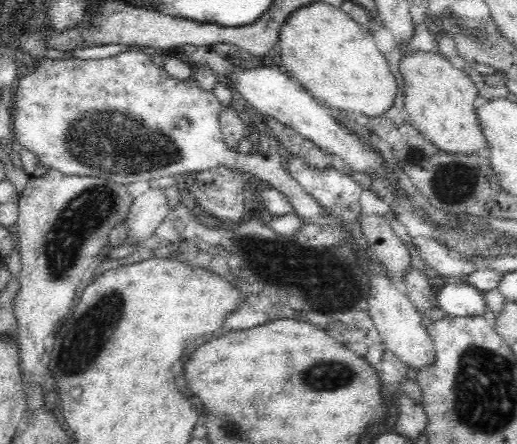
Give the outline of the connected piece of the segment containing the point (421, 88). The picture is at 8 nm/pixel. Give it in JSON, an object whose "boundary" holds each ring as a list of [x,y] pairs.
{"boundary":[[[413,51],[405,53],[399,59],[399,72],[403,78],[403,94],[405,94],[405,109],[410,115],[410,122],[421,134],[425,135],[442,153],[475,153],[486,147],[485,136],[479,127],[476,108],[473,104],[477,96],[477,88],[467,74],[467,69],[455,68],[451,62],[440,53]]]}

